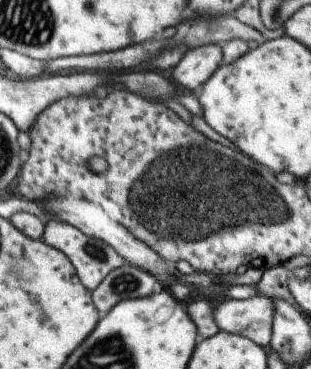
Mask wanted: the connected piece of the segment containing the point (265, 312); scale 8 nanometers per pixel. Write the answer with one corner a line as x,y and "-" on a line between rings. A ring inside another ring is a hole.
257,294
244,300
223,301
214,307
214,320
221,331
243,336
267,350
273,312
272,299

